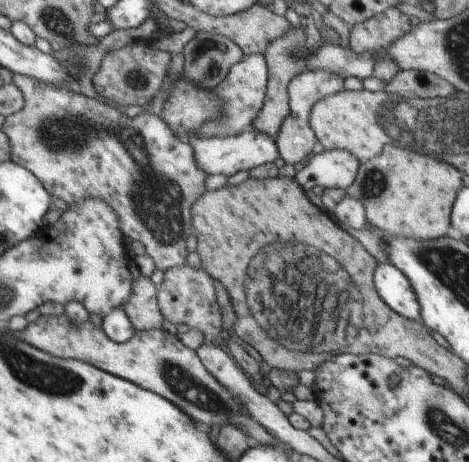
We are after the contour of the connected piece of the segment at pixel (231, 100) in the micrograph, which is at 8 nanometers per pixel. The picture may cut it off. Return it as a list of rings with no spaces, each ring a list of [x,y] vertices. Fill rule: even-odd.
[[[245,55],[235,64],[226,78],[212,88],[224,102],[223,116],[217,121],[203,125],[195,134],[196,137],[227,137],[237,135],[252,125],[253,118],[260,114],[264,108],[264,96],[267,93],[267,80],[269,77],[267,62],[264,55]]]

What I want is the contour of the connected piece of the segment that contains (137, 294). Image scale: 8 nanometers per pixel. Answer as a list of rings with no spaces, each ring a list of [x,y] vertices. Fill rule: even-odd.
[[[143,276],[133,283],[131,300],[125,303],[122,309],[128,315],[136,332],[162,330],[164,318],[157,293],[158,290],[148,277]]]

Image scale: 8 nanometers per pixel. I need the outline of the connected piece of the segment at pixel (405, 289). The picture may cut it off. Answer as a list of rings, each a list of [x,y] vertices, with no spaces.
[[[378,262],[373,274],[373,281],[380,298],[393,311],[412,320],[421,320],[416,293],[401,270],[390,262]]]

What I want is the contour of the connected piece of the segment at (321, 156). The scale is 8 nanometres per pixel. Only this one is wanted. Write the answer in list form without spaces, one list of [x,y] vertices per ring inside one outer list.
[[[342,149],[316,151],[295,179],[304,191],[314,186],[347,190],[356,178],[359,164],[353,154]]]

